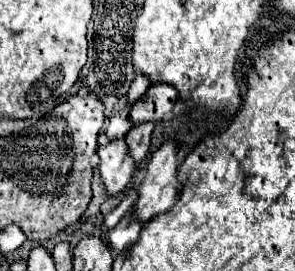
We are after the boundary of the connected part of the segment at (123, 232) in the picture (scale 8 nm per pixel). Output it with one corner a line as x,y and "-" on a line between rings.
127,213
127,217
123,217
119,221
119,225
109,231
107,243
109,243
109,247
113,251
121,253
121,251
125,251
127,247
131,247
139,239
139,231
141,231
139,221

